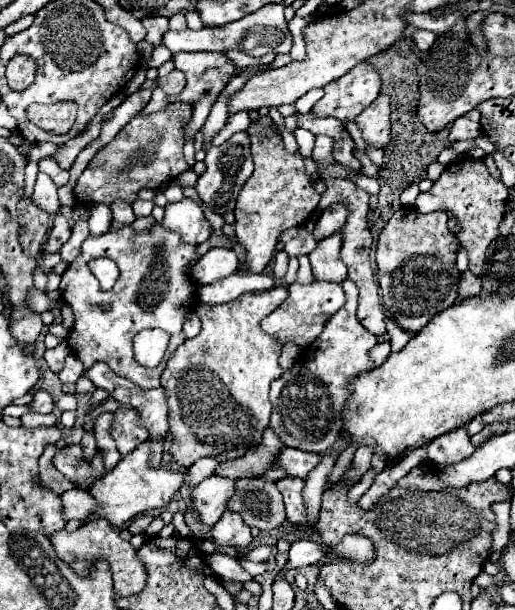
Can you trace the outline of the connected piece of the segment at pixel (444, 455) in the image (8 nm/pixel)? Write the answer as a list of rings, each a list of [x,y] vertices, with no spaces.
[[[464,427],[448,431],[428,443],[428,457],[430,461],[438,465],[450,465],[458,463],[466,457],[470,457],[476,451],[476,447],[470,443],[470,437]]]

